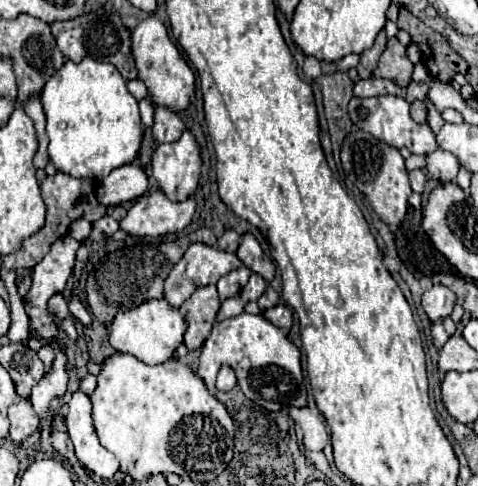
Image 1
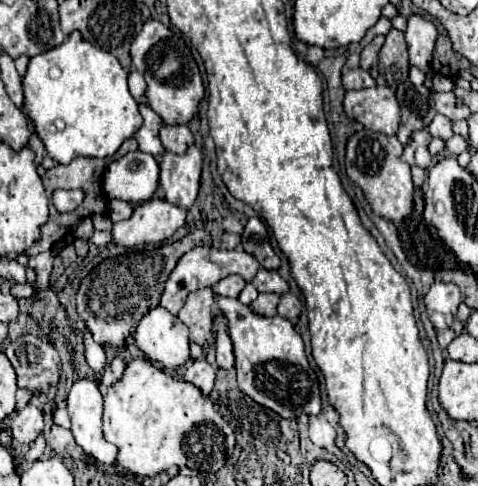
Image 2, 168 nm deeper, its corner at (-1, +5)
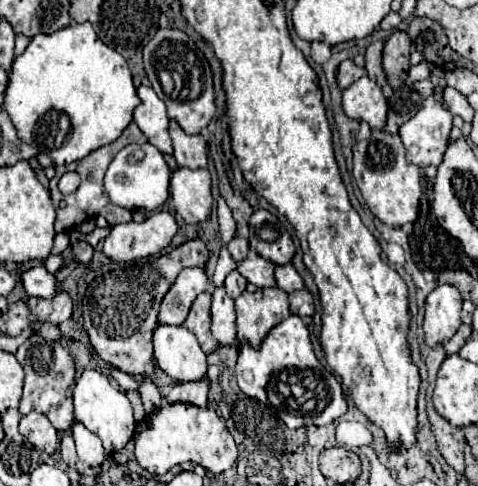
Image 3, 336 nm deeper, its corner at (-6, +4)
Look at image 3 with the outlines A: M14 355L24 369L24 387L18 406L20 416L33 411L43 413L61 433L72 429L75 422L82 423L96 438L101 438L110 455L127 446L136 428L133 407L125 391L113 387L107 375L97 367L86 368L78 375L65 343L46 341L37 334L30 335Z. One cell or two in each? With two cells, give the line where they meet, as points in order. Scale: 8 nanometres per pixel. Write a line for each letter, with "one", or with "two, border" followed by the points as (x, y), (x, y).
A: two, border (77, 374), (74, 387), (71, 390), (73, 413), (76, 421)

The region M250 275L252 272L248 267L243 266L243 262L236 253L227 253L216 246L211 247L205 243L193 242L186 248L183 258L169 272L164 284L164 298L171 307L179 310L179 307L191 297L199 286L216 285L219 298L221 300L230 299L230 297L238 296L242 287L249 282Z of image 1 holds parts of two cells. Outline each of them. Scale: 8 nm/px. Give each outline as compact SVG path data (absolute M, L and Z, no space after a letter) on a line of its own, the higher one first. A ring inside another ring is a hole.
M193 242L186 248L183 258L169 272L164 284L164 298L171 307L179 310L179 307L191 297L199 286L216 285L221 277L234 271L234 269L241 268L241 266L243 266L243 262L240 261L236 253L227 253L227 251L222 251L216 246L211 247L205 243Z
M241 266L239 269L229 272L217 281L216 288L221 300L230 299L230 297L238 296L242 287L249 282L249 276L252 272L248 267Z

